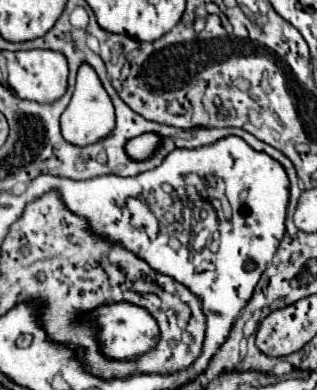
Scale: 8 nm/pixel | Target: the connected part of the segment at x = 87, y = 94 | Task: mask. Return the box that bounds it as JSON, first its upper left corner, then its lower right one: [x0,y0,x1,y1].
[60,65,116,147]

